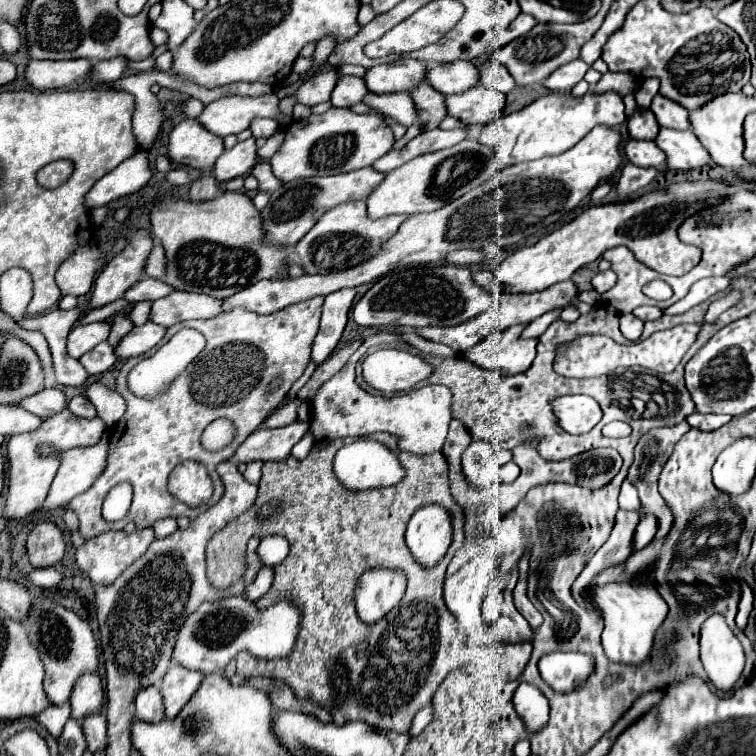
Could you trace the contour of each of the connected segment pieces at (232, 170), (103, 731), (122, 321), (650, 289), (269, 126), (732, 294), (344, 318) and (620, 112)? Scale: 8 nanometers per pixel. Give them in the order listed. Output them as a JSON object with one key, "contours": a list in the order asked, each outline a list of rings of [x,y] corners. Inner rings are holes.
{"contours":[[[[250,136],[244,142],[238,142],[232,150],[224,150],[224,154],[216,160],[214,176],[220,182],[228,182],[238,176],[250,174],[256,164],[256,138]]],[[[92,714],[82,720],[82,728],[86,734],[88,750],[94,754],[98,750],[108,748],[108,726],[104,720],[104,714]]],[[[118,314],[118,316],[114,316],[110,322],[112,322],[112,332],[110,332],[110,336],[108,336],[108,344],[112,344],[112,348],[116,348],[116,344],[118,344],[134,326],[132,326],[132,322],[130,322],[130,318],[128,318],[126,314]]],[[[653,280],[644,286],[644,294],[656,301],[669,299],[673,295],[671,287],[662,280]]],[[[256,118],[256,120],[250,124],[250,130],[252,130],[252,134],[254,134],[256,138],[260,138],[260,136],[270,138],[270,136],[278,130],[278,124],[276,124],[276,120],[272,120],[272,118]]],[[[732,289],[723,297],[714,300],[706,312],[706,323],[713,324],[717,318],[733,305],[737,304],[741,298],[741,292],[738,289]]],[[[344,288],[340,292],[332,292],[324,298],[320,330],[312,344],[312,362],[316,366],[322,364],[336,348],[336,344],[344,332],[344,326],[348,322],[348,312],[350,312],[354,294],[356,294],[354,288]]],[[[616,92],[606,94],[584,94],[582,98],[574,98],[570,94],[556,96],[548,94],[544,98],[534,100],[530,106],[522,108],[520,112],[502,116],[500,120],[484,126],[478,142],[492,146],[502,166],[512,166],[524,160],[536,160],[542,156],[562,154],[572,148],[582,136],[586,136],[594,126],[618,126],[626,120],[622,96]]]]}

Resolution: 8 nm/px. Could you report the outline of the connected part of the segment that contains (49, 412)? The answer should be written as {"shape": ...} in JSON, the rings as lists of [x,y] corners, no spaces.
{"shape":[[[46,388],[34,396],[24,398],[20,402],[20,406],[40,418],[48,418],[48,416],[54,416],[56,412],[62,412],[66,408],[66,396],[58,388]]]}

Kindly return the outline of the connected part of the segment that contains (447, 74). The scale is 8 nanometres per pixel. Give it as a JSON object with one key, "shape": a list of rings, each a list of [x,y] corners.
{"shape":[[[456,60],[448,64],[432,66],[428,72],[428,82],[442,94],[460,94],[478,84],[478,68],[468,60]]]}

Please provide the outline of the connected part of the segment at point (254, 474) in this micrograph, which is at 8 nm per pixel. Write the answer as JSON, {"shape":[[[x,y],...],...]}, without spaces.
{"shape":[[[250,462],[246,472],[244,472],[244,478],[252,484],[258,484],[260,482],[260,476],[262,476],[262,462]]]}

